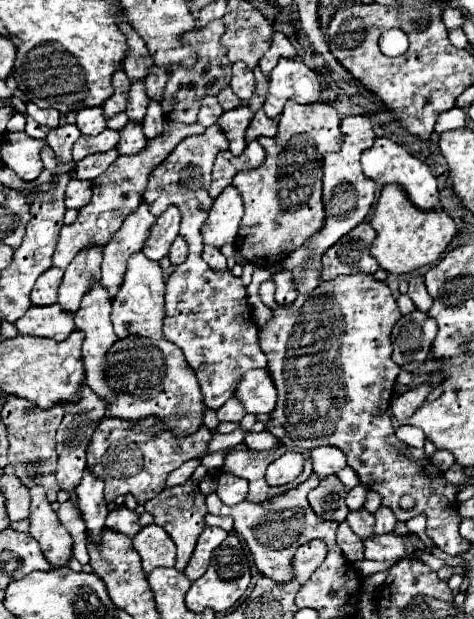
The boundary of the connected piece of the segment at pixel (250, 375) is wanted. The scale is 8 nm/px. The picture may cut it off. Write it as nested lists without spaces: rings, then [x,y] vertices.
[[[266,369],[246,371],[236,385],[236,399],[244,405],[246,413],[270,413],[276,405],[276,387],[268,379]]]

